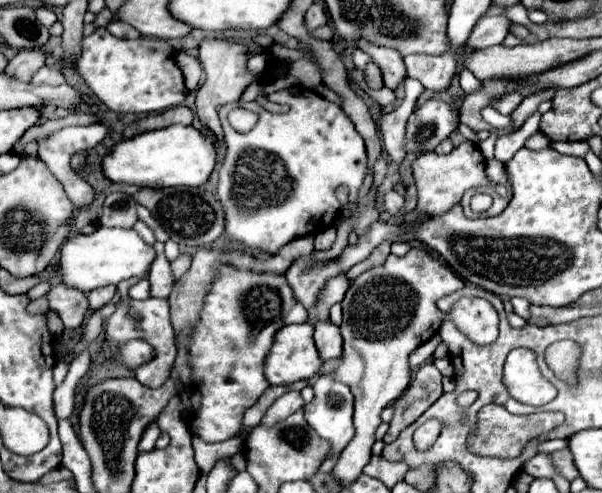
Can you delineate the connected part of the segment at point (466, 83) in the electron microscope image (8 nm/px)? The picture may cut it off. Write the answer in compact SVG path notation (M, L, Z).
M463 68L461 70L461 88L465 90L465 94L469 94L469 92L473 92L473 88L477 90L479 88L479 84L481 84L481 80L477 80L467 68Z

